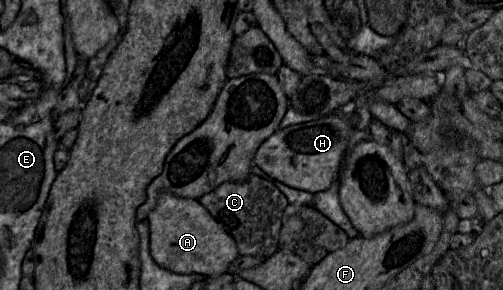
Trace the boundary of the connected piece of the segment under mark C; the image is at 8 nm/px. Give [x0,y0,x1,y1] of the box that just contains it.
[198,174,289,258]

